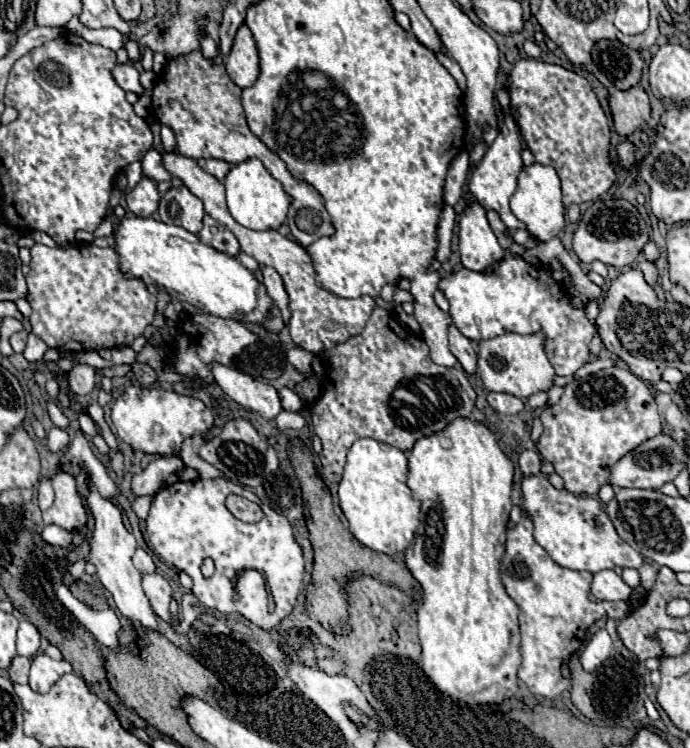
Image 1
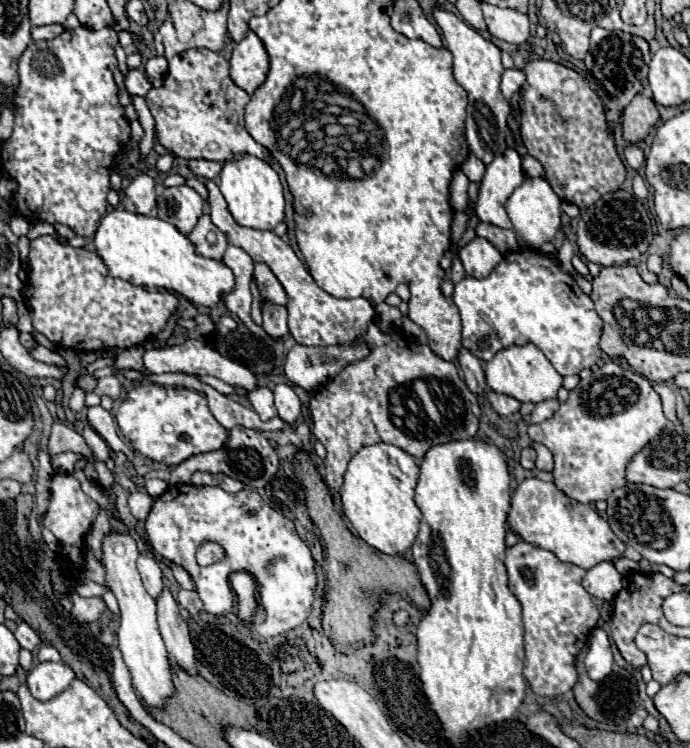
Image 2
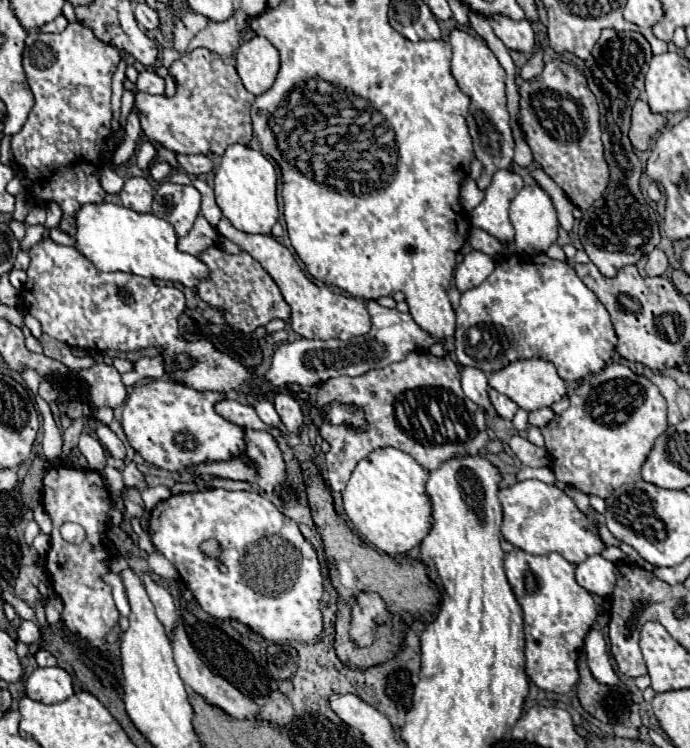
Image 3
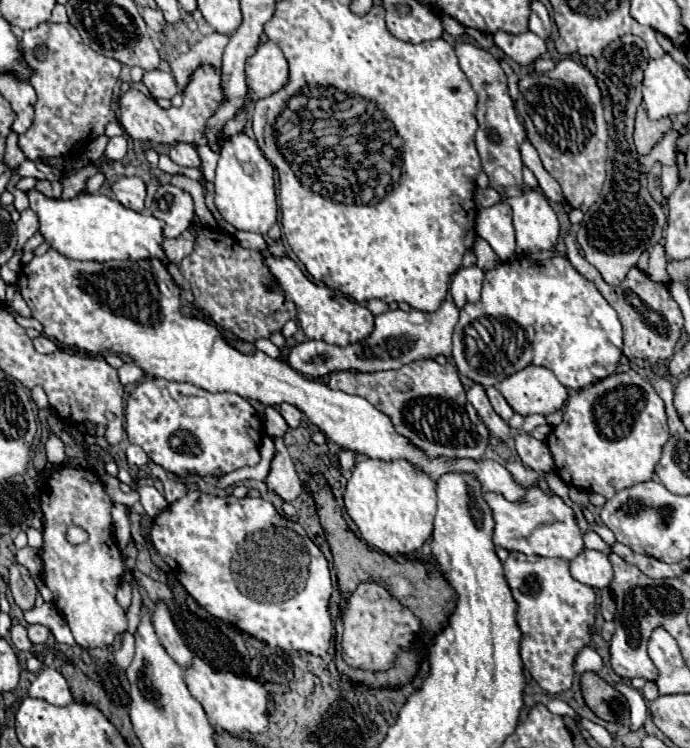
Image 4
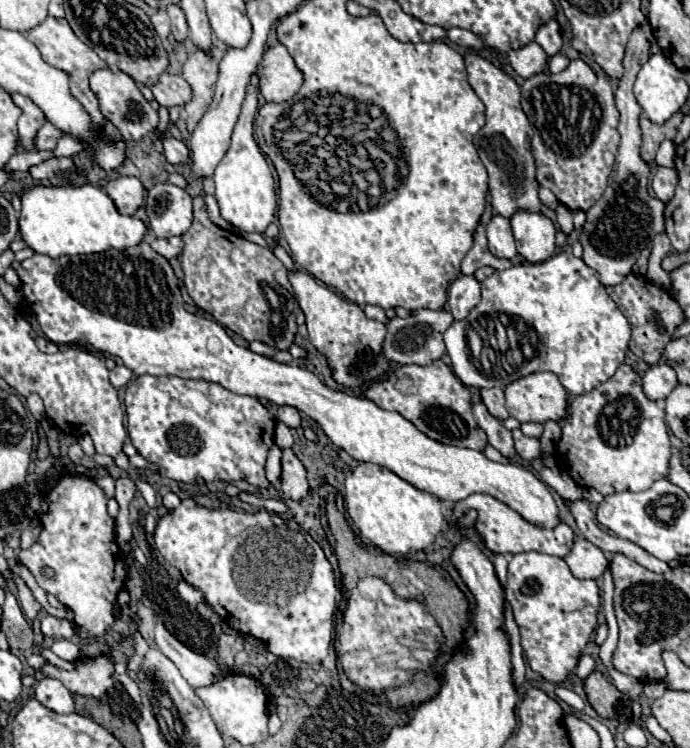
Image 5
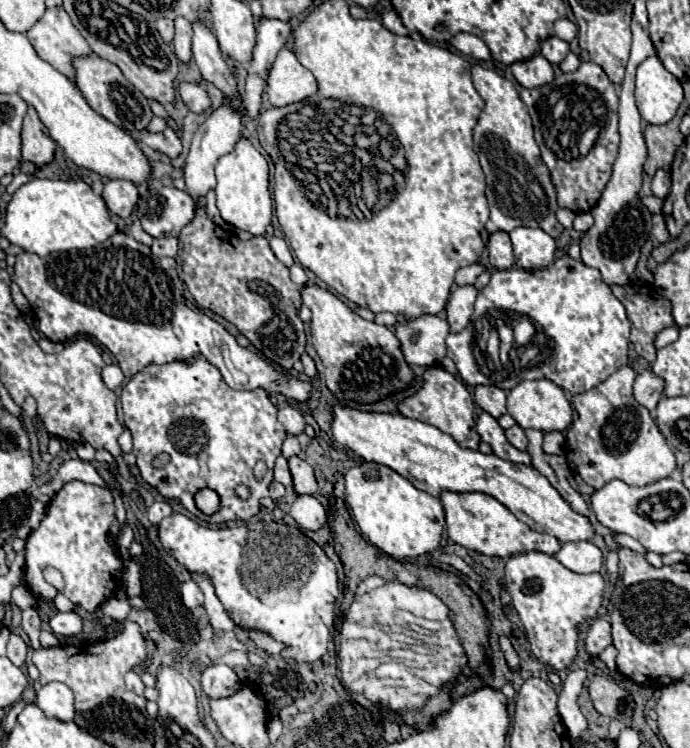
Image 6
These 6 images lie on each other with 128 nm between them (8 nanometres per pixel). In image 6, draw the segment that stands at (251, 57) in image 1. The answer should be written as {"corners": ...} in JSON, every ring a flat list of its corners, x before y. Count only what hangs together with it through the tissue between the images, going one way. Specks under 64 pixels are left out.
{"corners":[[282,48,268,76,268,96,272,106,288,106,302,102,304,98,316,94,318,82,310,70,306,70,292,50]]}

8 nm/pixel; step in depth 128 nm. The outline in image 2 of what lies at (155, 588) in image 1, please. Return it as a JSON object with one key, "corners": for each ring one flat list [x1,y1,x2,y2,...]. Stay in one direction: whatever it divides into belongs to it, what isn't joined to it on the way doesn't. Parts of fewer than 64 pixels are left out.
{"corners":[[164,588,164,592,160,594,158,604,158,624,160,624,160,634,164,638,166,650,170,654,170,660,186,670,188,674,196,676,200,674,196,668,196,656,194,656,194,646,190,642,188,636,188,624,186,620,180,616,178,604,172,598,170,590]]}

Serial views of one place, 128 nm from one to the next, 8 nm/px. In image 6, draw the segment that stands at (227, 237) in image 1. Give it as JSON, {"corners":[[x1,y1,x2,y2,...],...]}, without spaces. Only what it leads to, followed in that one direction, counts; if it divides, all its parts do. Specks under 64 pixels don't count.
{"corners":[[156,238,152,244,152,252,156,256,176,256,178,254,178,240,176,238]]}

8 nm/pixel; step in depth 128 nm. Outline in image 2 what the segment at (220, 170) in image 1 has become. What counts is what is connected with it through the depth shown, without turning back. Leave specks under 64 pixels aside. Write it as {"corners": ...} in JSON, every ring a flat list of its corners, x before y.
{"corners":[[188,160,188,168,198,178,216,180,218,174,220,174,222,164,220,162,210,162,210,160]]}

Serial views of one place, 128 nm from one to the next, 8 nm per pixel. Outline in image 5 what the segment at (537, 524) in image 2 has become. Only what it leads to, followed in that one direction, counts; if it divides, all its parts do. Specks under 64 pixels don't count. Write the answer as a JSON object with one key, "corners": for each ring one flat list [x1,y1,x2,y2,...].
{"corners":[[472,494,460,502,456,502,452,506,452,516,450,522,458,524,458,520,468,512,468,510,476,510,478,518,474,522,474,530,478,532,484,548,488,548,494,554,518,554,518,552,542,552,542,554,550,554,550,556,560,556,564,558,568,554,568,548,574,542,574,532,570,526,560,524,554,530,546,530,546,528,538,528,530,522,526,522,518,512,514,512,512,508,508,508,506,504,502,504,500,500,496,500,494,496,488,494]]}

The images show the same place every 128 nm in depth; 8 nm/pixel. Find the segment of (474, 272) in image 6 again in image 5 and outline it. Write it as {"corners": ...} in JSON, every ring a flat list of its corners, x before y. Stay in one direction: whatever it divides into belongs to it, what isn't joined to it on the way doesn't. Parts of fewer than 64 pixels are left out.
{"corners":[[488,196,488,208,484,210,482,220,480,220,476,234,474,234,474,246,466,254,466,258,462,260,462,274,466,274,466,276,472,276,482,266,492,266,496,270,504,270,504,268,510,268,510,266,524,262,524,260,520,260,520,256,516,256,516,260,510,262,510,260,500,260,490,254,490,250,486,246,486,226,490,222,490,218,492,218,492,210,490,210,490,196]]}

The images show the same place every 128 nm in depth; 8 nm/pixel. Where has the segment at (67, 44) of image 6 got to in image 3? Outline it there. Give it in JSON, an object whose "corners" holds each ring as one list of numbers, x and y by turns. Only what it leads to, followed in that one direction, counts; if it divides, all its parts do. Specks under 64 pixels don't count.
{"corners":[[80,22,68,24,66,30,58,34,28,30,24,48,24,70,36,104,24,128,12,136,12,154,14,162,32,182,30,194,34,202,40,204,58,202,62,206,64,212,60,222,62,232,64,228,68,228,68,224,72,224,72,212,76,212,80,204,98,204,106,196,106,192,98,182,98,170,100,170,98,166,100,166,100,144,110,134,110,122,112,122,110,86,118,62,120,62,118,50,108,48,108,44,100,44,100,40,96,40,96,36,92,36,92,32,88,32,88,28,84,28]]}

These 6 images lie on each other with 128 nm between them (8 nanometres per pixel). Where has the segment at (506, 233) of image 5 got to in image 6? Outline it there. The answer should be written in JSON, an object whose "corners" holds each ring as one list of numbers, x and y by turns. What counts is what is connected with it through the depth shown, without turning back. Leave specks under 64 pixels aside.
{"corners":[[496,232,488,238,488,254,490,254,490,264,498,270,508,270,514,266,512,244,506,232]]}

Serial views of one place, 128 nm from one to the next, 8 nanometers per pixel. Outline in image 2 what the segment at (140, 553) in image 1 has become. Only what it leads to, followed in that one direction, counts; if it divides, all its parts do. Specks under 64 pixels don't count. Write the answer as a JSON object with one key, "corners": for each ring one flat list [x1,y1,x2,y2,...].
{"corners":[[140,556,138,558,138,572,142,576,142,582,144,582,146,592,154,600,158,600,158,596,160,596,160,592,162,592,164,586,162,586,162,572,160,572,156,560,150,558,150,556]]}

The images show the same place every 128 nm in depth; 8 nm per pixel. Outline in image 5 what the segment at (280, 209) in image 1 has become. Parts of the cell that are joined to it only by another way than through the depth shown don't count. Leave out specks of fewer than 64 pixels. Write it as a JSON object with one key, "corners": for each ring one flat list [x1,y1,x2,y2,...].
{"corners":[[258,74,250,76,248,88,246,88,246,98,242,102,242,114,238,118,238,124,232,134,232,144,220,164,214,170,214,184,216,184,216,200,220,206,220,214,226,222,236,226,242,232,264,232,268,224,274,220,276,214,276,188,274,188,274,178,268,168,266,158,262,156,256,140,254,140,254,116,258,112,258,84,260,78]]}

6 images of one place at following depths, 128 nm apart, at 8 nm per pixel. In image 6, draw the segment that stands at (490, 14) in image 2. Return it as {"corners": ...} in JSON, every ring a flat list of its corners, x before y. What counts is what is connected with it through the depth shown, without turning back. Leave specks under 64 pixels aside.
{"corners":[[534,56,532,60,512,64,512,74,518,84,528,90,540,88,554,80,554,68,548,64,548,60,544,60,544,56]]}

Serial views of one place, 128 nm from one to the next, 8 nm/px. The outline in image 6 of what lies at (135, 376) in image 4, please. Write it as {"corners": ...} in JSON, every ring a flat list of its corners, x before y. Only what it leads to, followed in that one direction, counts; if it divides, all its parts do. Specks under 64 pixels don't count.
{"corners":[[108,364,102,370,102,380,104,380,104,384,110,390,114,390,114,388,118,388,124,382,124,374,122,374,122,370,120,370,118,364]]}

